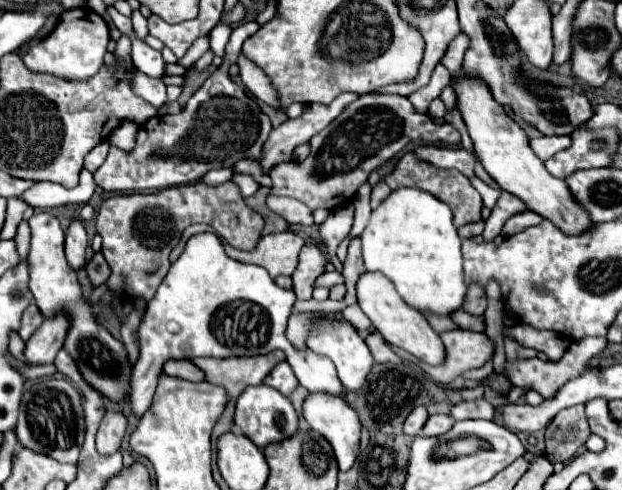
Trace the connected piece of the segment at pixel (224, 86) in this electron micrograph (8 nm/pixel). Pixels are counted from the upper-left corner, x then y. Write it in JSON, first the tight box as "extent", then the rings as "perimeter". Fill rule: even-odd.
{"extent":[93,23,271,193],"perimeter":[[[243,23],[233,29],[225,49],[223,65],[187,101],[185,109],[177,115],[157,115],[141,125],[141,133],[137,133],[137,149],[133,149],[133,153],[111,149],[105,163],[93,173],[95,183],[103,191],[111,193],[165,189],[195,183],[207,171],[235,165],[241,159],[259,159],[263,143],[271,131],[271,121],[259,109],[259,105],[247,97],[245,89],[233,83],[227,75],[229,65],[237,61],[243,41],[257,33],[257,29],[257,23]]]}

